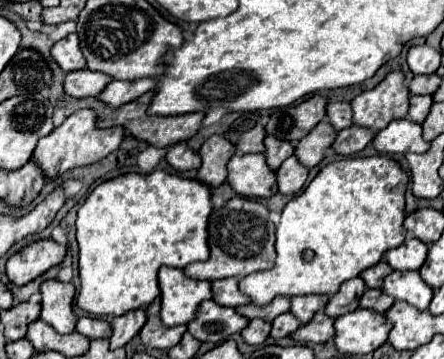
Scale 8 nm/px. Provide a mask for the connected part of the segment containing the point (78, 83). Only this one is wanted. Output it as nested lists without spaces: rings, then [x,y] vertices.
[[[79,69],[79,71],[73,71],[73,73],[65,75],[63,89],[69,97],[85,99],[85,97],[97,97],[99,91],[103,91],[103,87],[111,81],[113,79],[109,75],[99,75],[97,71]]]

